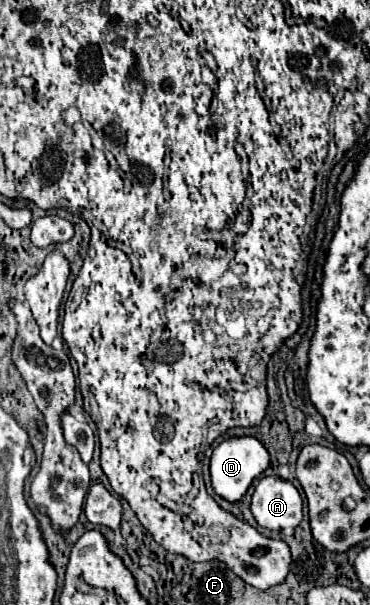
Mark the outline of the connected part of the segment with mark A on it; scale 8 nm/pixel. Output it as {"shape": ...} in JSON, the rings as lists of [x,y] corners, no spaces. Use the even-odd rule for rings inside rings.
{"shape":[[[265,476],[257,482],[251,500],[251,512],[261,528],[271,532],[295,528],[303,518],[301,510],[301,496],[291,482],[277,476]]]}

